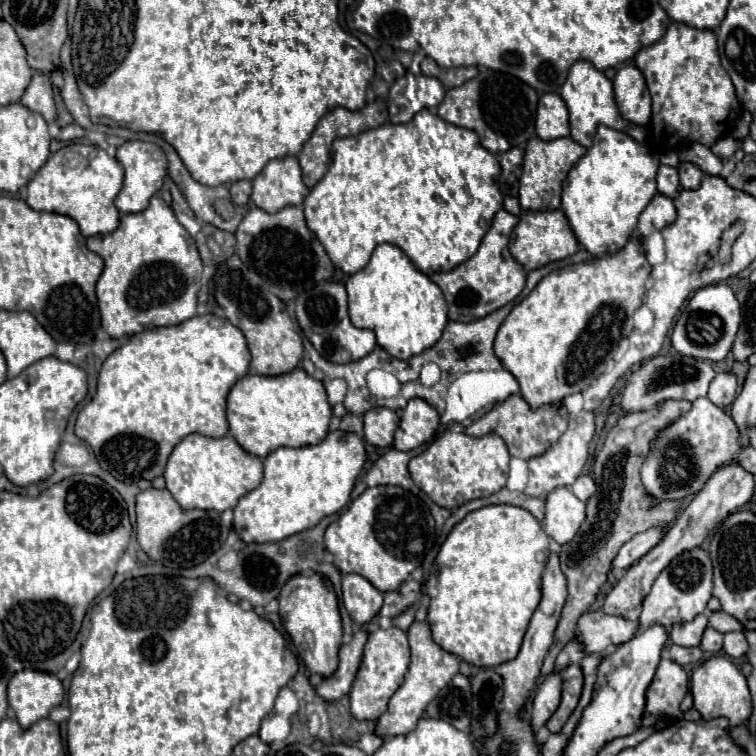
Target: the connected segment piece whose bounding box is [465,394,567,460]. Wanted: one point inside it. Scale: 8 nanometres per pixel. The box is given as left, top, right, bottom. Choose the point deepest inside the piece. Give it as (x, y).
(528, 433)

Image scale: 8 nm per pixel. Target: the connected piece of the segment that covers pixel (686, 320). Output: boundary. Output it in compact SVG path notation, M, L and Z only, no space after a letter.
M711 284L697 290L695 296L687 302L683 314L679 316L673 328L671 344L677 352L685 356L719 362L731 350L739 324L741 324L741 312L733 290L727 284Z

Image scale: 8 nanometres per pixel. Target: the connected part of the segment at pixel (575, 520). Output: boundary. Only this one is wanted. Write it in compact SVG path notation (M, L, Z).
M567 486L555 488L547 496L545 532L559 544L569 542L585 520L585 502L581 502Z

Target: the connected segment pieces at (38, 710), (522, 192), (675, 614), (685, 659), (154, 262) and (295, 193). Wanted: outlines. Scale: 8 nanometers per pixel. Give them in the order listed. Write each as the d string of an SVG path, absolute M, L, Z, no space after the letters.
M37 670L17 672L11 678L7 690L9 706L15 712L15 718L21 728L29 728L37 720L47 718L49 712L61 704L63 696L63 684L55 674Z
M541 138L531 140L525 148L523 174L519 180L519 204L521 204L521 208L531 210L531 212L559 210L561 208L563 180L567 178L567 172L579 162L583 152L587 152L587 150L571 138L557 138L551 142L545 142Z
M691 548L687 552L681 552L671 560L671 564L657 576L651 592L643 600L643 612L639 616L641 630L647 630L655 624L661 626L673 626L677 622L689 622L697 614L705 612L705 606L711 598L713 588L713 566L709 552L705 548Z
M671 644L669 648L671 652L671 658L685 666L685 664L691 664L691 662L699 662L703 658L703 650L701 648L683 648L683 646L677 646L677 644Z
M153 196L147 210L137 214L123 214L115 232L87 238L87 248L105 260L105 270L97 282L97 304L101 312L101 326L111 338L131 336L145 328L181 324L197 314L197 292L201 288L203 264L191 234L177 222L169 204Z
M295 156L271 160L261 172L261 178L253 180L251 200L269 214L285 206L301 206L309 192L301 180L301 166Z

